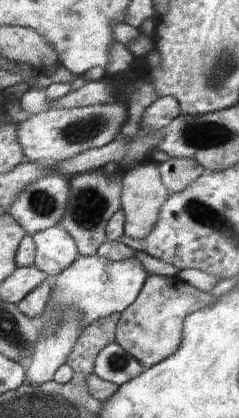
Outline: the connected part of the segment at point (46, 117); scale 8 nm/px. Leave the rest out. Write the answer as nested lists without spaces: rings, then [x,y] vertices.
[[[121,99],[111,102],[111,104],[79,108],[77,106],[75,108],[51,108],[51,110],[37,113],[16,124],[18,142],[28,161],[39,163],[41,166],[57,164],[61,160],[69,160],[85,150],[102,148],[105,144],[114,141],[127,118],[128,111]]]

